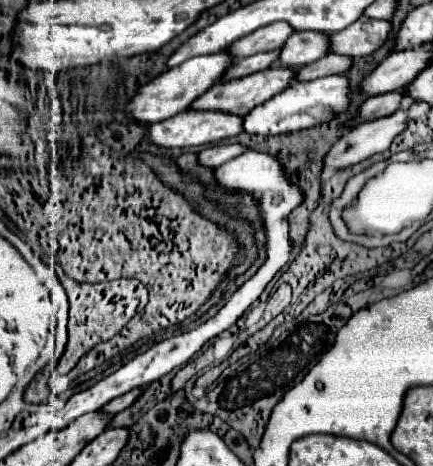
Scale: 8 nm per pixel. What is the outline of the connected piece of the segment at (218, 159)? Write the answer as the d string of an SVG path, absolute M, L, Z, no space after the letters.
M227 143L227 145L211 145L199 151L199 163L205 167L219 167L223 163L227 163L229 159L241 155L249 151L249 147L241 145L241 143Z

